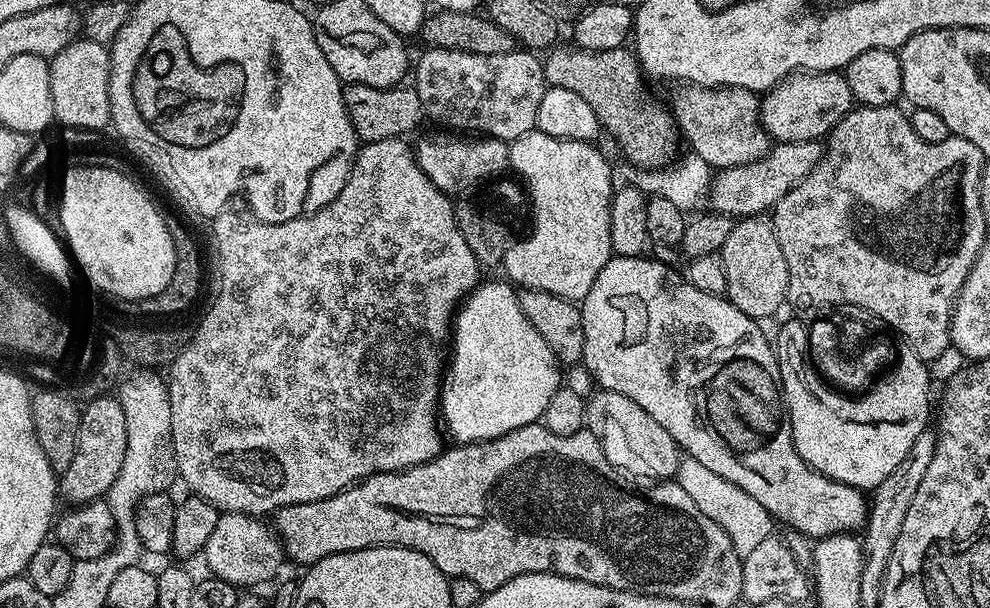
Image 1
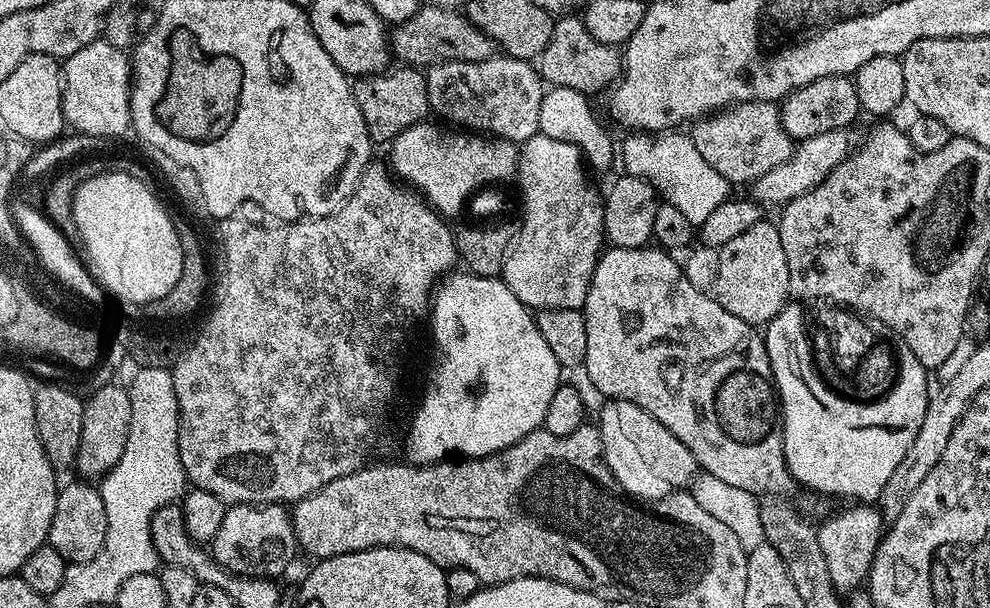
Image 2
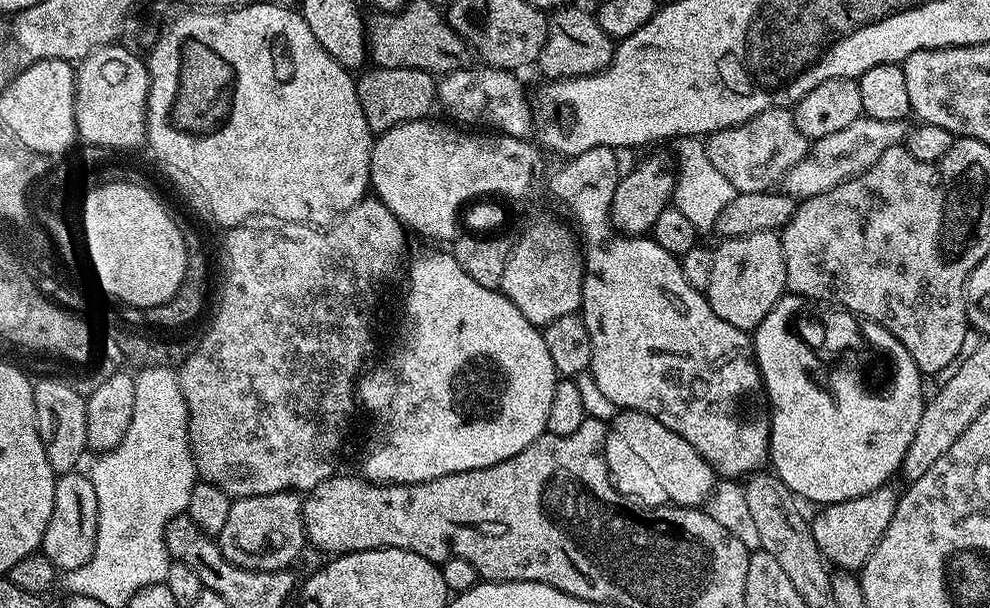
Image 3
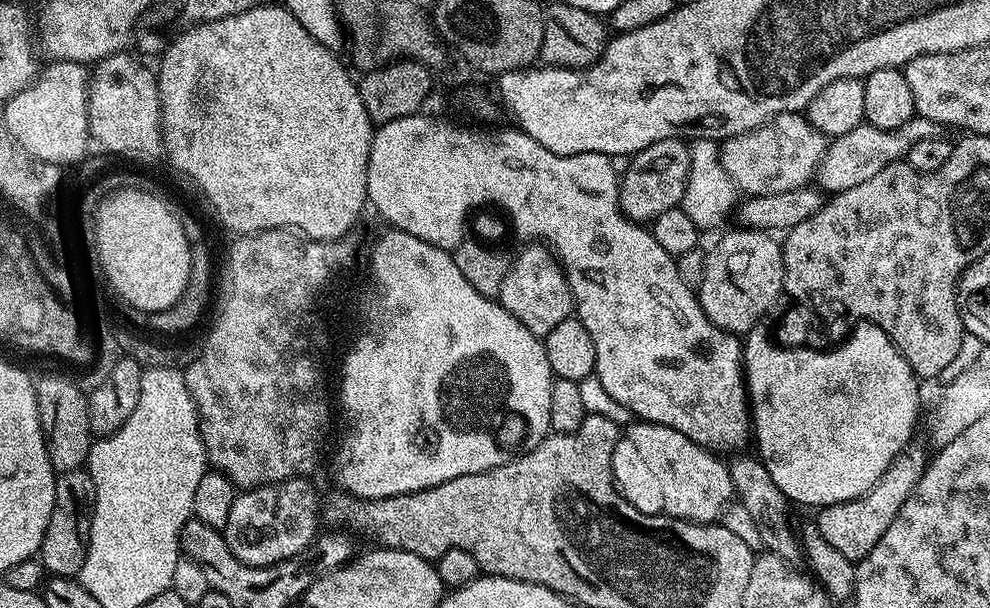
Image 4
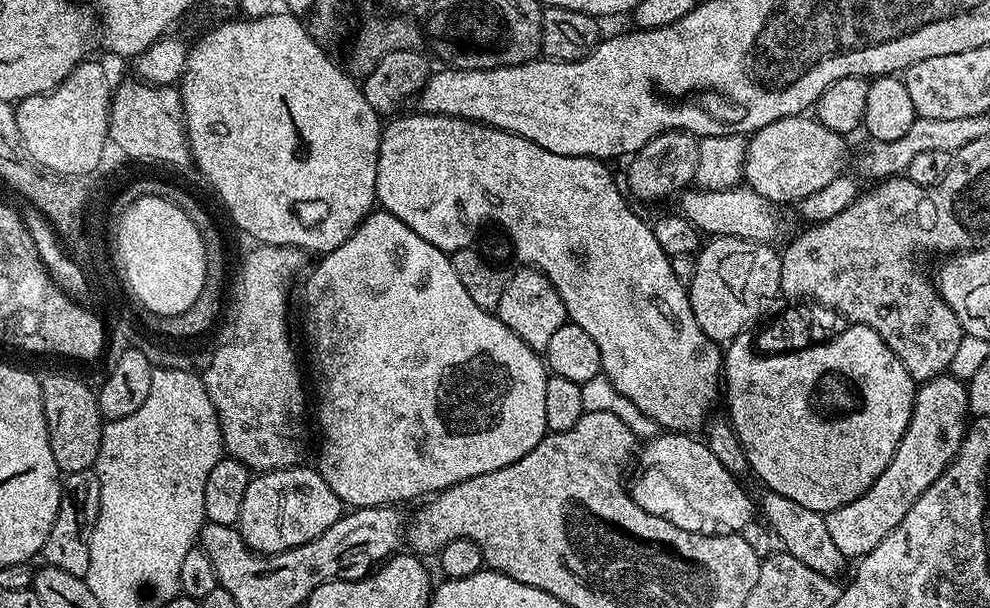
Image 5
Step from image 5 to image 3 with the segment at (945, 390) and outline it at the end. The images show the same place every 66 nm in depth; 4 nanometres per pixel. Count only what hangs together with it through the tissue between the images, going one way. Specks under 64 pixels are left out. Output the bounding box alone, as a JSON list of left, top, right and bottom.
[810,486,897,570]

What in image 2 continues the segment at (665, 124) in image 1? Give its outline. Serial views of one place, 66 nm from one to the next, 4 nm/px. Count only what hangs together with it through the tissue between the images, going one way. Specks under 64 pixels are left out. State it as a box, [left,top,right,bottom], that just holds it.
[538,15,622,94]

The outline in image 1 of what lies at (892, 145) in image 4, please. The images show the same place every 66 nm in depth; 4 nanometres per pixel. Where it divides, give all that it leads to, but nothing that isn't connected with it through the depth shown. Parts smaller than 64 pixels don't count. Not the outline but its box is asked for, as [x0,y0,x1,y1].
[710,140,825,218]

